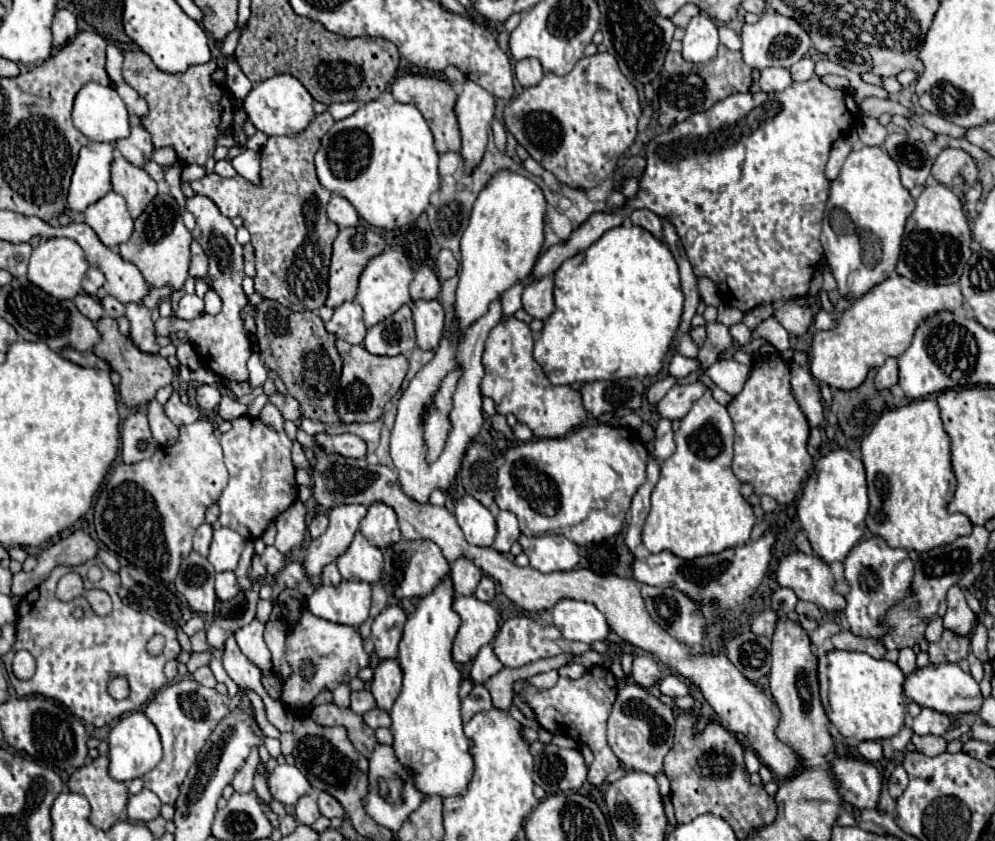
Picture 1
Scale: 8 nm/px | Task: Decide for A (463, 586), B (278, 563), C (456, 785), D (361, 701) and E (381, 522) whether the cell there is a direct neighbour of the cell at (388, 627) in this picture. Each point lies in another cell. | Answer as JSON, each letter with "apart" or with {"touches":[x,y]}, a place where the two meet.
{"A":"apart","B":"apart","C":{"touches":[401,636]},"D":"apart","E":"apart"}

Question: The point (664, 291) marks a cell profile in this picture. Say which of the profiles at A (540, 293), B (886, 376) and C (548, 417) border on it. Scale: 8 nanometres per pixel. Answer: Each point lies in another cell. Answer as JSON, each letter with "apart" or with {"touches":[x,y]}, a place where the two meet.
{"A":{"touches":[553,299]},"B":"apart","C":{"touches":[543,370]}}

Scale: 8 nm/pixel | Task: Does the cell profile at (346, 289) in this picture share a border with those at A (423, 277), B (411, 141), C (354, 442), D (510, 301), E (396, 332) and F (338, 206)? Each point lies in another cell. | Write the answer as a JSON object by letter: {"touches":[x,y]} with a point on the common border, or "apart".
{"A":"apart","B":{"touches":[370,226]},"C":"apart","D":"apart","E":"apart","F":{"touches":[350,226]}}

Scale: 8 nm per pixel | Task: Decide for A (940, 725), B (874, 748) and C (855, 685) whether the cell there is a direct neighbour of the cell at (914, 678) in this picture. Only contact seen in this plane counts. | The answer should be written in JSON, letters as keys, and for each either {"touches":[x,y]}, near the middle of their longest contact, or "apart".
{"A":{"touches":[938,711]},"B":"apart","C":{"touches":[902,689]}}

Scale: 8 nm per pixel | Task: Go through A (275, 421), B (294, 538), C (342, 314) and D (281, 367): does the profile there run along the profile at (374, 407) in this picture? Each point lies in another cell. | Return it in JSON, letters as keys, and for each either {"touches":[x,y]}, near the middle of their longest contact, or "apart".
{"A":"apart","B":"apart","C":{"touches":[348,342]},"D":{"touches":[338,381]}}

